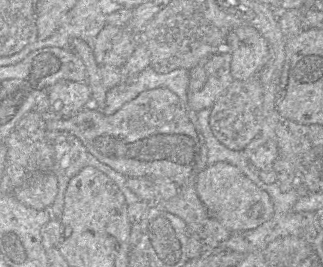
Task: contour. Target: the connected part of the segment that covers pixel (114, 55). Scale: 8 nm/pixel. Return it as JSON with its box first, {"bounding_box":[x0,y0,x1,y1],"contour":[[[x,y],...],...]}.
{"bounding_box":[93,24,139,67],"contour":[[[106,24],[98,33],[93,47],[93,53],[98,65],[113,65],[122,67],[139,41],[127,26],[118,27]]]}

